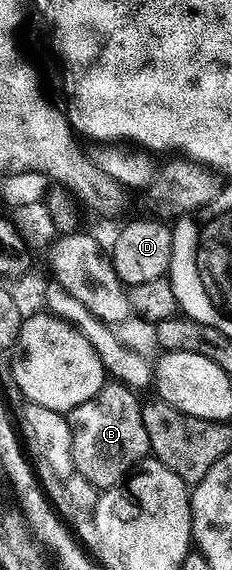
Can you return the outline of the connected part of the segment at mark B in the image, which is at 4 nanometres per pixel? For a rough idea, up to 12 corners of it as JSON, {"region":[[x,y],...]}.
{"region":[[105,383],[66,415],[97,491],[149,456],[141,398]]}

